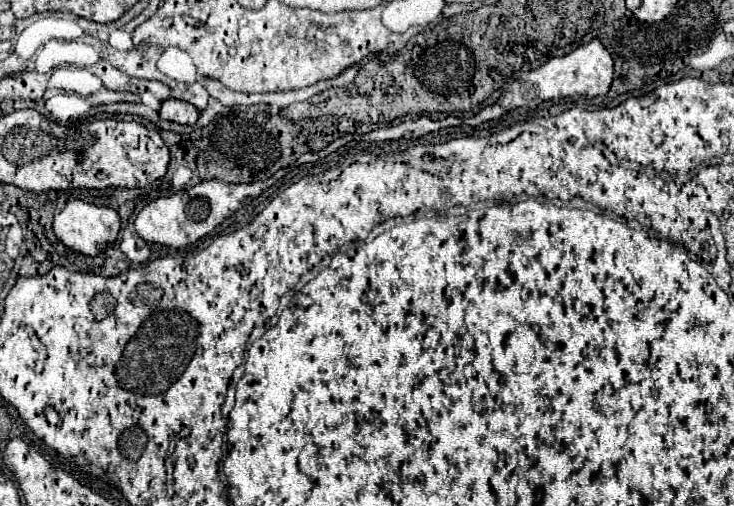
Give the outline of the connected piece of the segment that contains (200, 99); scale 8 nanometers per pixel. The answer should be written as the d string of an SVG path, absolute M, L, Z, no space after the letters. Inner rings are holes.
M193 83L183 91L183 101L193 103L199 111L203 111L207 107L207 99L209 99L209 93L201 83Z

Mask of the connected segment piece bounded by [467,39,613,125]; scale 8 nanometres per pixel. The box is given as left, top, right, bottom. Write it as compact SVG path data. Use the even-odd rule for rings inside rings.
M591 39L589 43L577 47L569 55L563 57L553 57L539 69L523 73L519 79L515 79L509 89L499 97L495 105L485 107L479 115L469 119L469 125L479 125L491 119L501 117L501 113L515 109L515 107L537 107L543 101L559 99L559 97L573 97L573 95L587 95L587 97L597 97L597 95L607 95L609 87L613 81L613 57L611 53L603 47L599 39Z

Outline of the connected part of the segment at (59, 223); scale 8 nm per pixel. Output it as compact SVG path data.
M81 199L69 201L65 205L65 209L55 215L55 221L53 221L53 231L65 247L69 247L71 251L83 253L83 255L91 255L91 257L103 253L107 247L113 247L113 243L119 235L119 227L121 227L121 221L119 221L119 215L115 209L97 207L97 205L85 203Z

